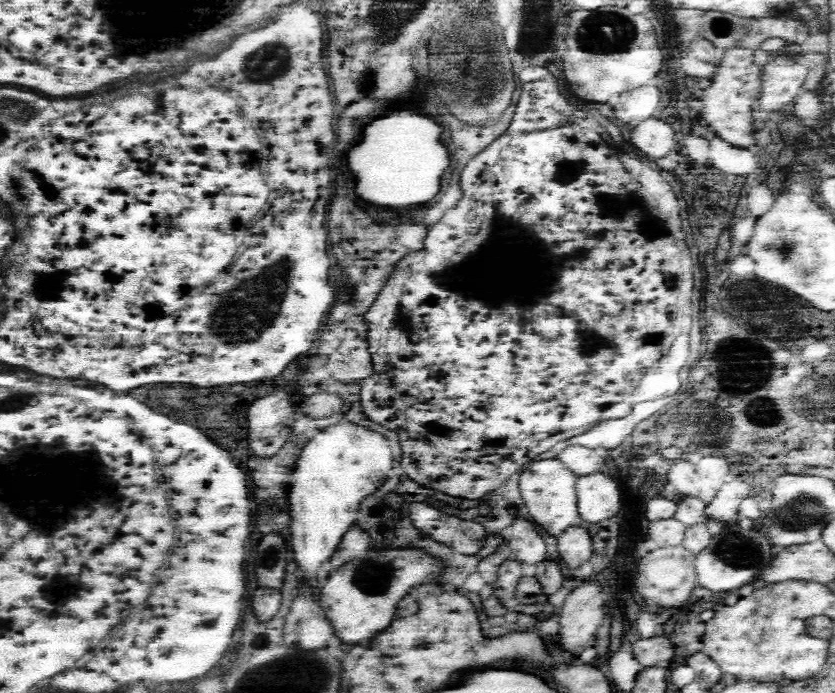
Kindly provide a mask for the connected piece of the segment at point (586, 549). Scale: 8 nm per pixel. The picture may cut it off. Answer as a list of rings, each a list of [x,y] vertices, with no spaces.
[[[582,522],[576,526],[568,526],[564,534],[560,534],[558,552],[560,552],[560,562],[568,564],[570,568],[580,568],[580,564],[592,560],[594,556],[592,538],[588,530],[582,528]]]

